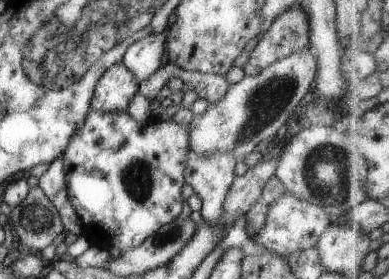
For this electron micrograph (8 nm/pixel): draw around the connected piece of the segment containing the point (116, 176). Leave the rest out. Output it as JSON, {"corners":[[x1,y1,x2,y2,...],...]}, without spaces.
{"corners":[[89,109,84,121,62,152,67,198,81,221,81,234,90,246,124,251,143,242,160,226,181,212,181,186,187,164,188,127,169,120,149,118,136,122,127,111,101,112]]}

